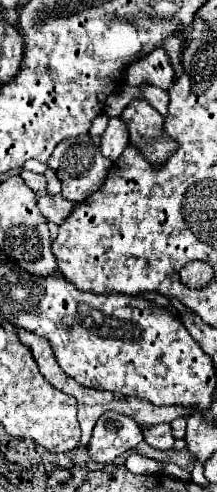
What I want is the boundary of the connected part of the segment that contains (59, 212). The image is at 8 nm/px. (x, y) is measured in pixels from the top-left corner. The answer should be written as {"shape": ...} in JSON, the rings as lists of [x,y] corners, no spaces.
{"shape":[[[46,194],[46,196],[42,196],[38,200],[38,206],[40,206],[40,210],[42,210],[42,214],[44,214],[46,220],[50,220],[54,224],[62,224],[72,214],[72,210],[74,210],[76,204],[70,202],[70,200],[66,200],[62,194],[56,194],[56,196]]]}

